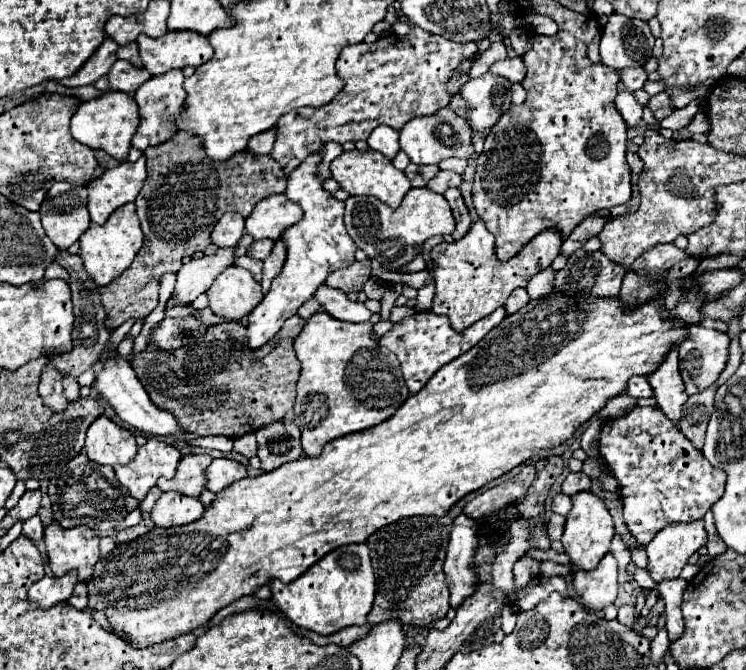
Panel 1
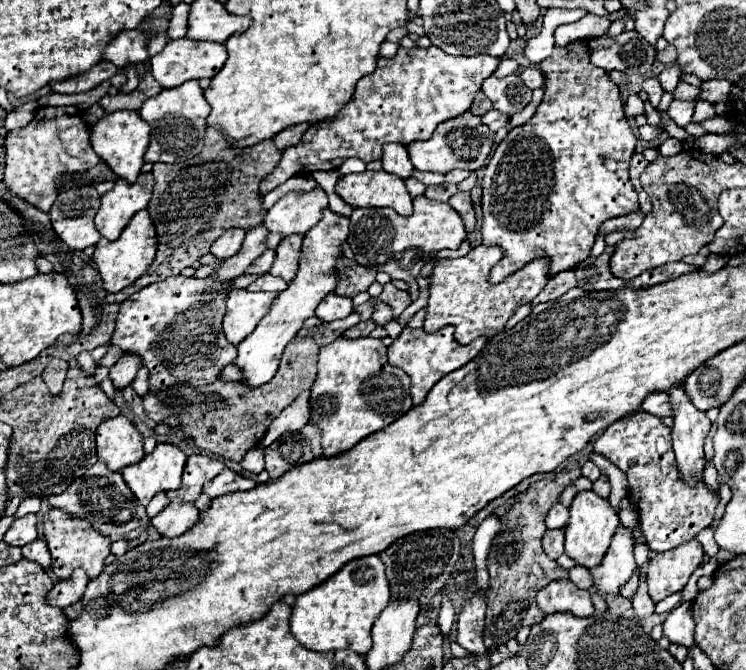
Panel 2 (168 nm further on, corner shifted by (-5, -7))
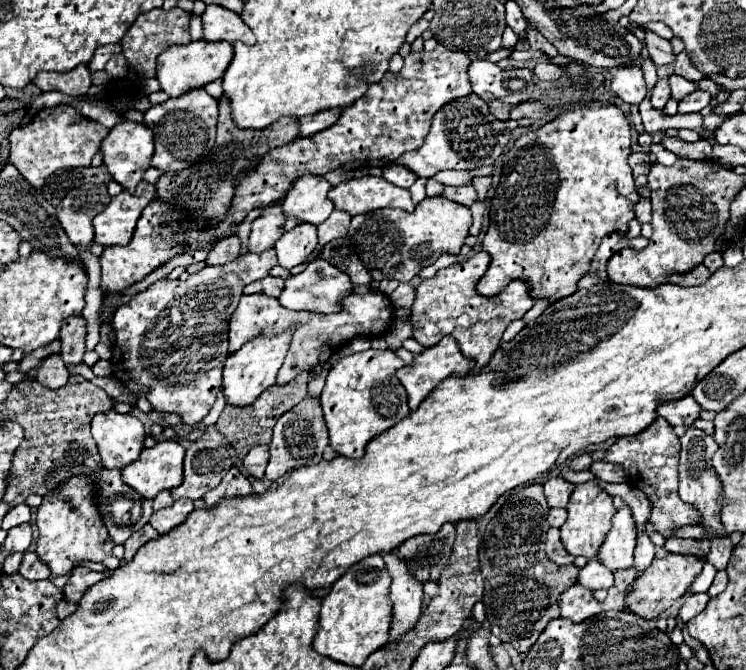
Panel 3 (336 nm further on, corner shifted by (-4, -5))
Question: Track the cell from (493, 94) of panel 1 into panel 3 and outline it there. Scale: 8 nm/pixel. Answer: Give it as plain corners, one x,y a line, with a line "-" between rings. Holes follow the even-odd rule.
474,60
470,64
468,78
472,90
486,100
496,98
506,104
522,104
522,102
530,102
534,96
534,74
530,70
502,70
498,64
492,64
488,60

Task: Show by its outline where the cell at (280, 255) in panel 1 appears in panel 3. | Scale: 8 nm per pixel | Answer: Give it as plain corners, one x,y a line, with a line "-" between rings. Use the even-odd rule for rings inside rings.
306,222
294,226
290,232
284,232
282,238
276,242
278,264
286,270
292,270
294,266
306,262
306,258
314,252
316,244
316,226

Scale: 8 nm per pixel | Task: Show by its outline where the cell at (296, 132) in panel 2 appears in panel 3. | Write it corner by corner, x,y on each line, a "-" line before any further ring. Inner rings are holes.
340,108
338,110
324,110
320,114
312,114
308,118
300,118
300,134
298,136
312,136
328,126
332,126
340,116

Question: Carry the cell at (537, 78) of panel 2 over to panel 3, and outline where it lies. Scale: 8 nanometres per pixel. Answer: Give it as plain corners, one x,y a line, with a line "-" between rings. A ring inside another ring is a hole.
540,62
534,68
534,76
538,80
556,80
556,78
562,76
562,68
556,66
556,64
552,64
552,62

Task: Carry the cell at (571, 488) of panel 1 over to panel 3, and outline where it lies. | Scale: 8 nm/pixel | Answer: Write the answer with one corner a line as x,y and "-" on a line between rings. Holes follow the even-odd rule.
560,476
548,478
544,482
544,494
546,494
548,504
552,508
566,508
572,490
574,490
574,484
572,482
564,482
564,478
560,478

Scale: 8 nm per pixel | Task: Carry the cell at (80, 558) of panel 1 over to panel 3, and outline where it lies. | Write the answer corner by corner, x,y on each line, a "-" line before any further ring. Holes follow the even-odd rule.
74,476
58,490
44,496
44,502
38,508
36,524
40,530
36,554
48,562
48,568
54,576
70,574
70,570
80,562
102,562
112,556
114,542
108,536
108,530
94,504
90,476

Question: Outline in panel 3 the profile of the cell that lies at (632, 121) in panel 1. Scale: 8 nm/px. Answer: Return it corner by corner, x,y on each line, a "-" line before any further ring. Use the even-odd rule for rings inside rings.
620,68
612,78
612,92
626,104
638,106
646,98
646,84
640,68

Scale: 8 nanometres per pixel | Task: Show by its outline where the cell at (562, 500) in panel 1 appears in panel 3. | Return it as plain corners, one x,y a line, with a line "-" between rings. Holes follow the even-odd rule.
552,508
552,510
548,512
548,524
550,524
550,526
560,528
564,522
566,522
566,510
564,510
564,508

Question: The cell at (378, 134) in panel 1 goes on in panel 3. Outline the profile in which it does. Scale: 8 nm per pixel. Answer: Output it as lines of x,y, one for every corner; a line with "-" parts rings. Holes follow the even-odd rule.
396,162
384,166
382,176
384,176
388,182
392,182
392,184
396,184
396,186
400,186
400,188
410,188
410,186
414,184
414,180
416,180
416,174
412,174
412,170
408,170
406,166
400,166
400,164
396,164

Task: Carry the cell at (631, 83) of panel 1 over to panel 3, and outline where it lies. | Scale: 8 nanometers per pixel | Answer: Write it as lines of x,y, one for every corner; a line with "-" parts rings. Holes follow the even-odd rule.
662,78
662,80
658,80
656,86
654,86
650,102
652,102
652,106
654,106
656,110
662,110
664,104
668,102
668,98
670,98
670,86
668,86
668,80

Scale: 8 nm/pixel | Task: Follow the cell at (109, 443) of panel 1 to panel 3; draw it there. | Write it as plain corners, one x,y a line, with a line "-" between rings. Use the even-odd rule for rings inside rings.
114,410
96,414
92,418
92,436
104,468
118,468
132,464
144,448
144,426
132,414
118,414

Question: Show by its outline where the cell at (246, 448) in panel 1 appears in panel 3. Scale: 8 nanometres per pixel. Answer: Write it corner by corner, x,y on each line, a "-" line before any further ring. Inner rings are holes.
256,446
246,454
242,464
244,464
244,468
248,470
250,476
264,478
264,468
268,464
268,456
270,456
268,454
268,446

